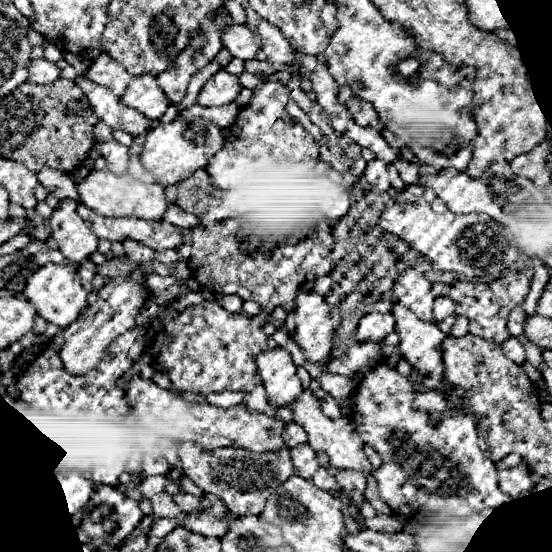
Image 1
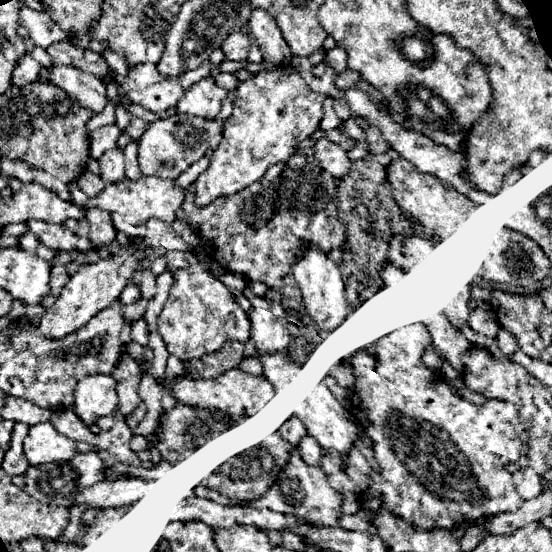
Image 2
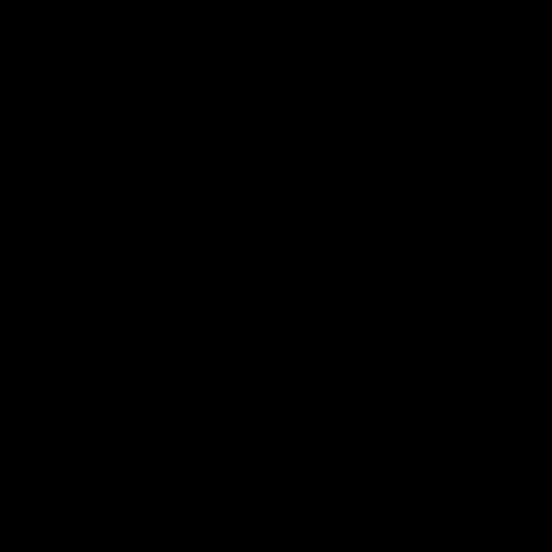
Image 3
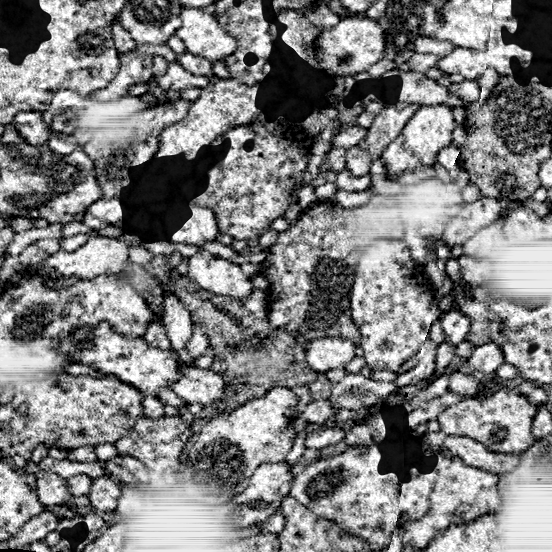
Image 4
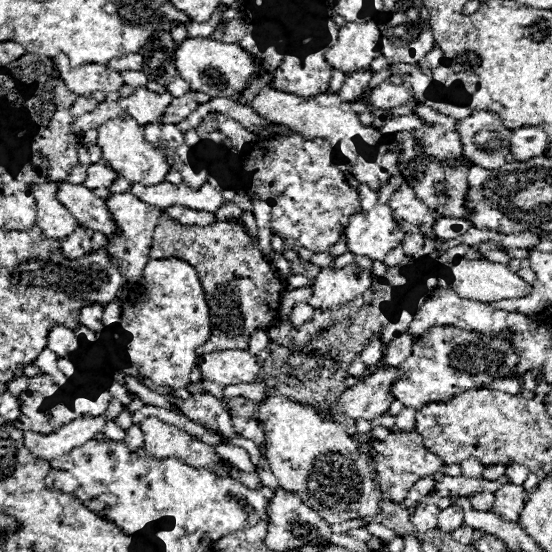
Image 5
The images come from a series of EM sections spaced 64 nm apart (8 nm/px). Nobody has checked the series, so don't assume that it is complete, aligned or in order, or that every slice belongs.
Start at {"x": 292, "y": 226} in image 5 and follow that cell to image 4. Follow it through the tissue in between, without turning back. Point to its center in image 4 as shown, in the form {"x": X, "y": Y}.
{"x": 250, "y": 184}

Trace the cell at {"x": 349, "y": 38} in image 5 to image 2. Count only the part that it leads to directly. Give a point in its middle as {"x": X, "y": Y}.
{"x": 97, "y": 397}

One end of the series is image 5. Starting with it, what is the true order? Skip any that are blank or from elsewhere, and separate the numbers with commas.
5, 4, 1, 2

